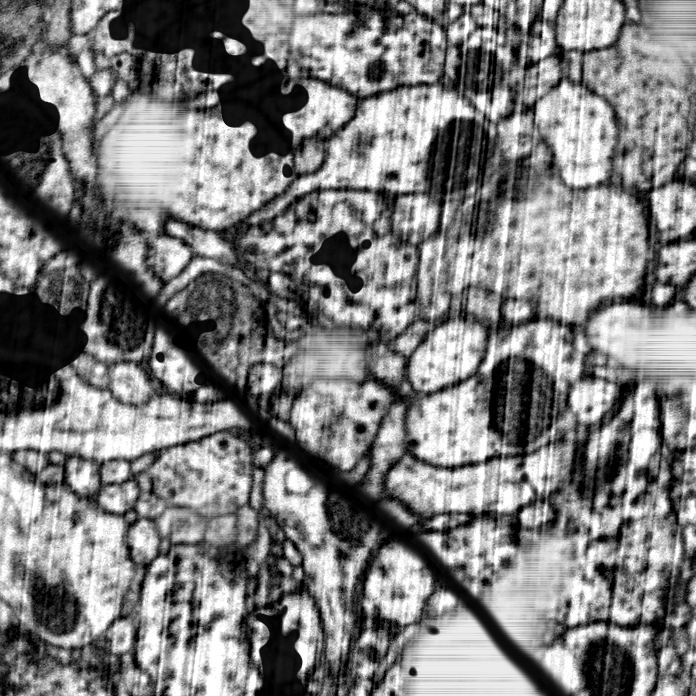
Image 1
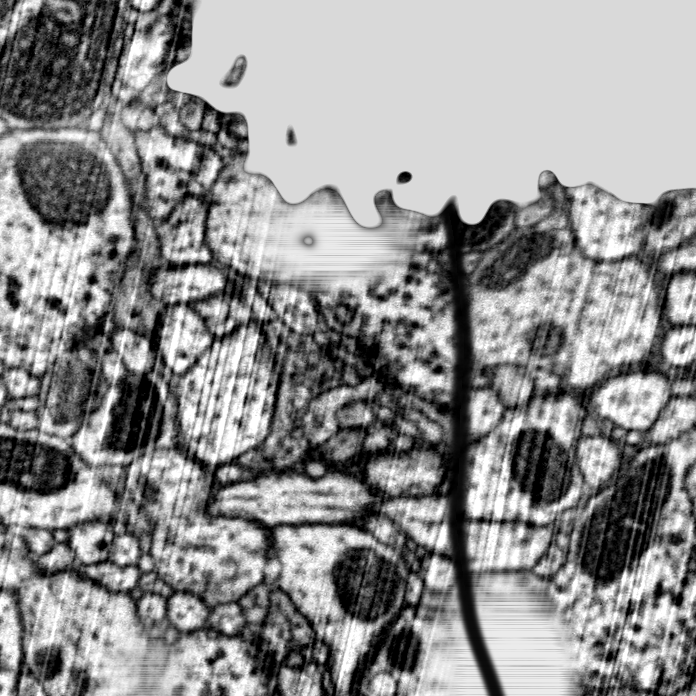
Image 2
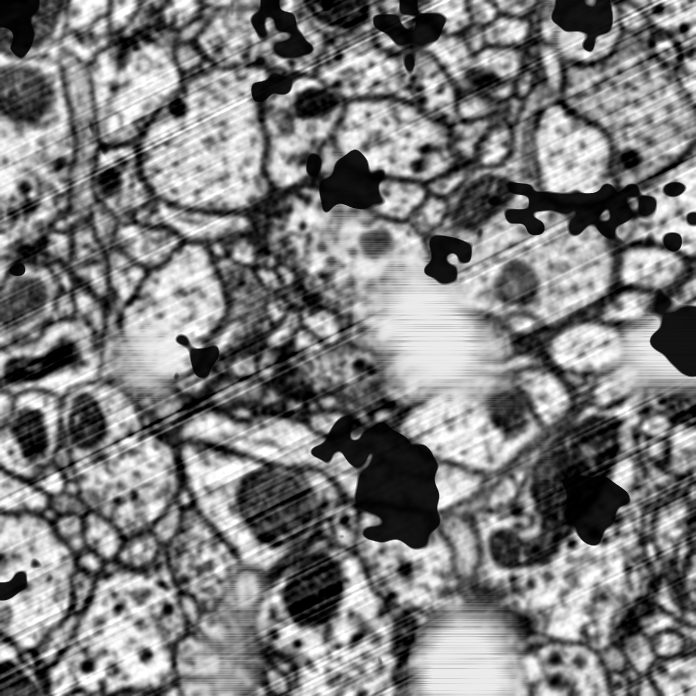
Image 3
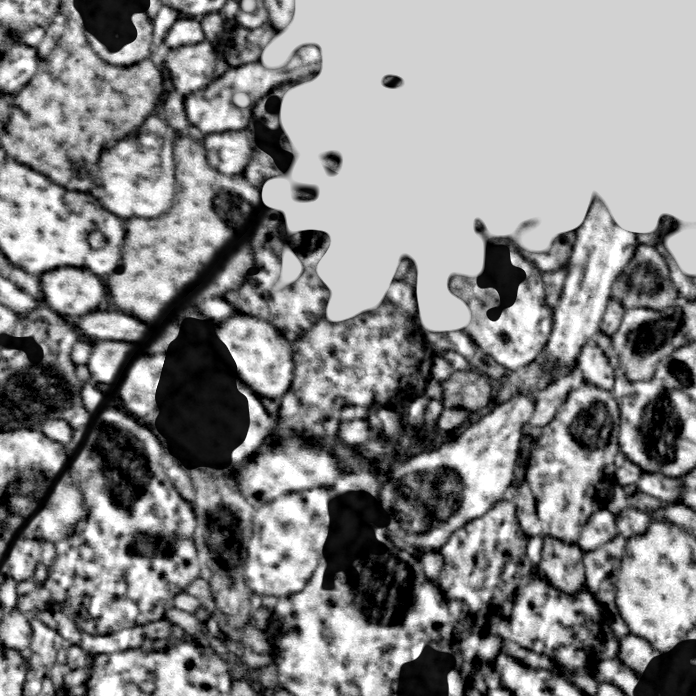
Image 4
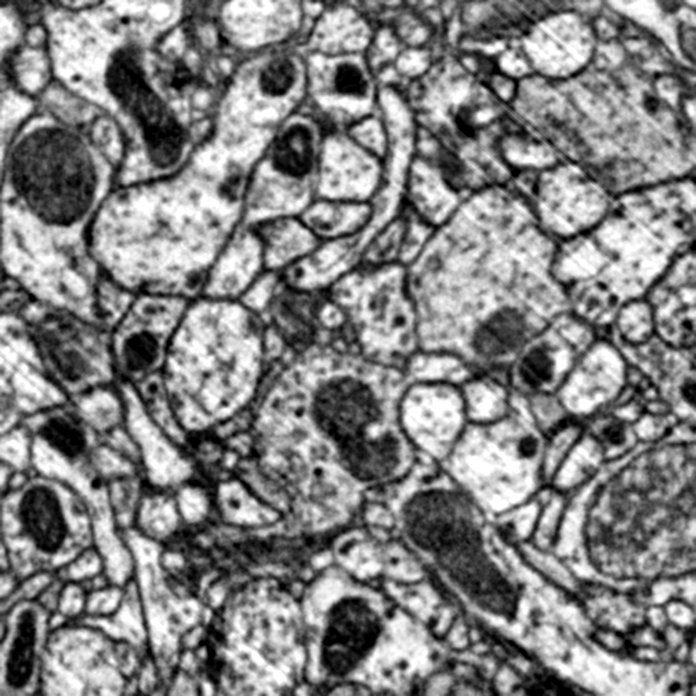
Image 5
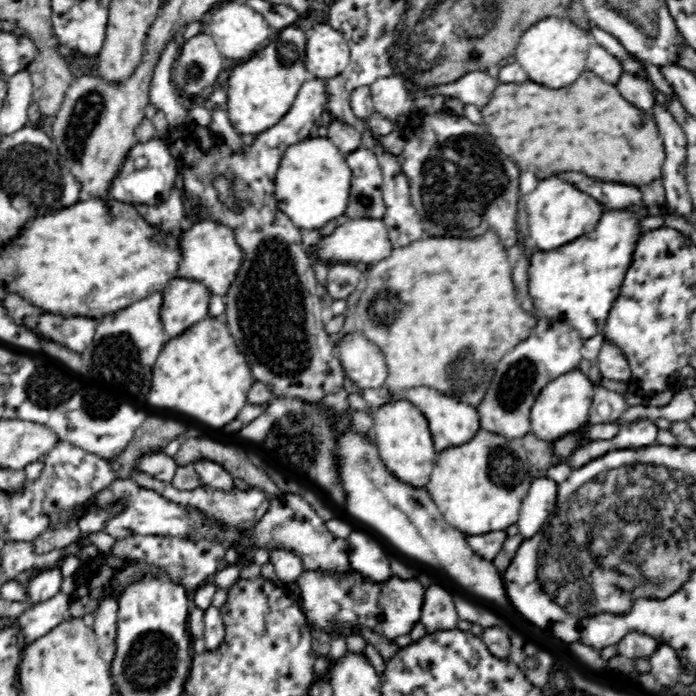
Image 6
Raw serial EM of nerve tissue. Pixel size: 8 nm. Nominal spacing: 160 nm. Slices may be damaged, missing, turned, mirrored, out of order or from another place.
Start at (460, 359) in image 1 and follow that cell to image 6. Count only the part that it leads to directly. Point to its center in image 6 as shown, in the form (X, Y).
(405, 444)

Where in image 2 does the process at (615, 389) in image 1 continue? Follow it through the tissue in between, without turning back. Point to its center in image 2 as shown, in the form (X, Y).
(599, 459)

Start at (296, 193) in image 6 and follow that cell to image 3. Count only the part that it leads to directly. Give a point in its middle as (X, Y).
(388, 138)

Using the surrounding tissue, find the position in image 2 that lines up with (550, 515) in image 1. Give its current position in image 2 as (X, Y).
(571, 577)

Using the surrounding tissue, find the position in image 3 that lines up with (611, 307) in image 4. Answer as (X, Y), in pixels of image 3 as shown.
(75, 314)

